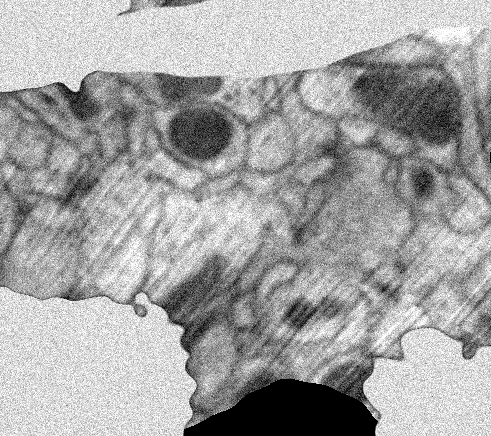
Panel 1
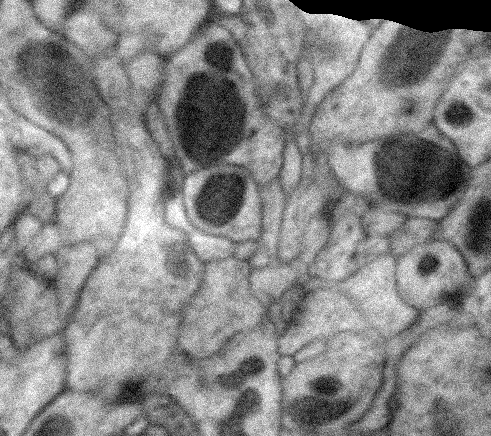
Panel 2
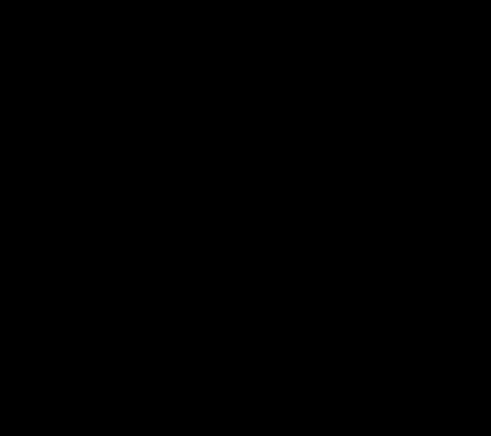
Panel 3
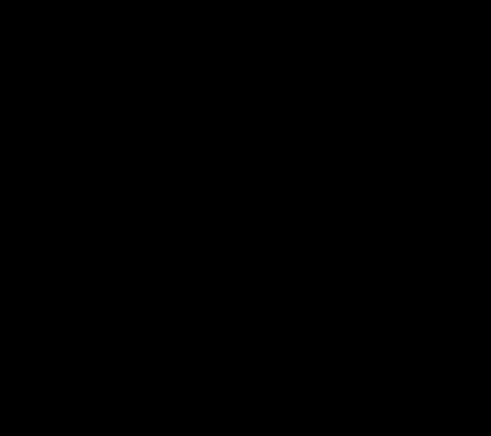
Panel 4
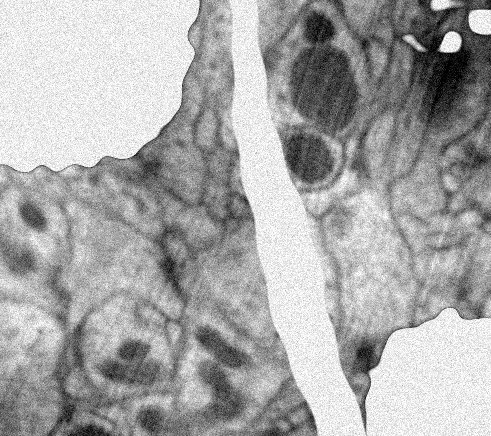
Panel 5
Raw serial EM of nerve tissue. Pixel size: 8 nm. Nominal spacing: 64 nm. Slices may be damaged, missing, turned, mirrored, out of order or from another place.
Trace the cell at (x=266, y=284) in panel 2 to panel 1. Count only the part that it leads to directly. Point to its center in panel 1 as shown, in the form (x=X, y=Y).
(x=263, y=183)

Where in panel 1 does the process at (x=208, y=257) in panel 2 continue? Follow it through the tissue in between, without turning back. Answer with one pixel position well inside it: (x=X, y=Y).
(x=160, y=166)

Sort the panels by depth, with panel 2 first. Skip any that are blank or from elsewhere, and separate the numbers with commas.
2, 5, 1

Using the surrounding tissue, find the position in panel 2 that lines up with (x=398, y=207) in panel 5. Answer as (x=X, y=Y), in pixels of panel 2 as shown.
(x=110, y=230)

